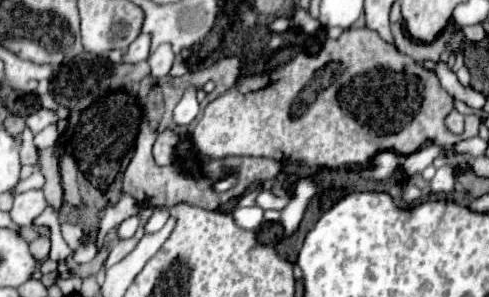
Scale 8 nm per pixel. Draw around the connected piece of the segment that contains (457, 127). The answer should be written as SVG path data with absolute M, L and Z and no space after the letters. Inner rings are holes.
M452 112L448 118L446 118L446 128L454 134L462 134L462 126L464 126L464 116L460 112Z

